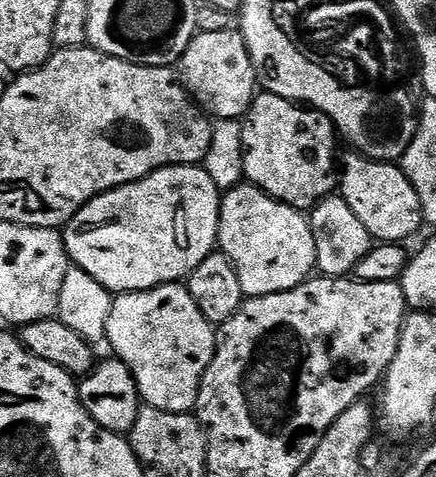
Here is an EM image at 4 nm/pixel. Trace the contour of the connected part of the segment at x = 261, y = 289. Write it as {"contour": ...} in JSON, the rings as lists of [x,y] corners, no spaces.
{"contour":[[[243,183],[221,194],[218,206],[217,248],[236,267],[240,275],[240,287],[247,298],[276,295],[302,285],[316,269],[316,243],[312,239],[312,227],[307,214],[301,209],[293,209],[283,201],[269,197],[255,185]]]}

